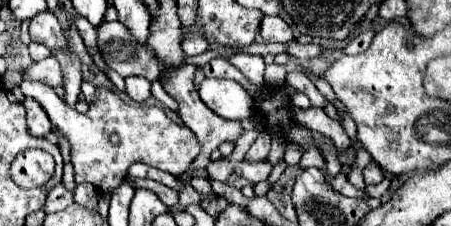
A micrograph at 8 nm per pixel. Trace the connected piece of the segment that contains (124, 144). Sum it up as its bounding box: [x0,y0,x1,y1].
[20,56,200,192]

